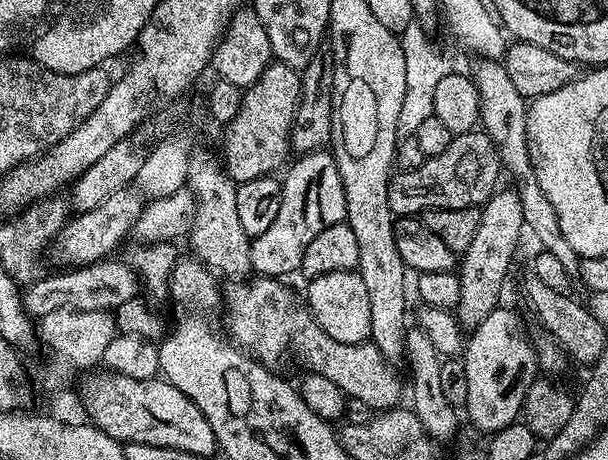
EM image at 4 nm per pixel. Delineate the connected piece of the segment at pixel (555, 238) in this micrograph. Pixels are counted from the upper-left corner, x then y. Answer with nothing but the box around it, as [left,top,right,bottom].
[473,59,580,276]

